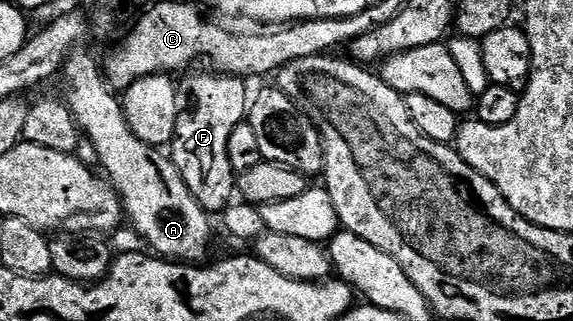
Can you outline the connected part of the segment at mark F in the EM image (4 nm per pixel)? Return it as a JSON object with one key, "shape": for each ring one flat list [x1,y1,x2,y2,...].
{"shape":[[206,71,191,87,194,110,179,112,174,140,172,160,188,191,200,203,200,207,211,215,221,214,230,208,236,197,236,174,228,159,228,138,238,125,248,117,247,82,241,77,231,77,217,71]]}

